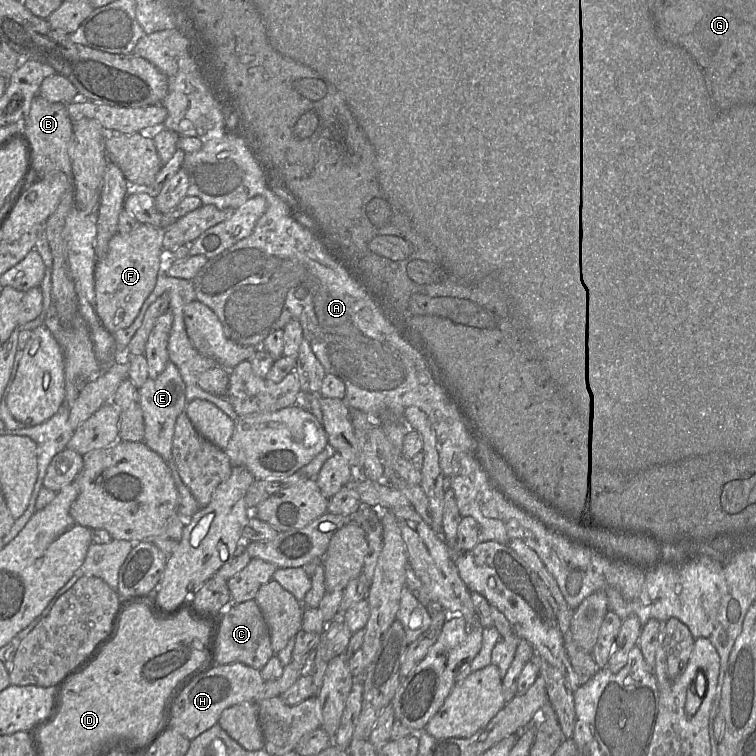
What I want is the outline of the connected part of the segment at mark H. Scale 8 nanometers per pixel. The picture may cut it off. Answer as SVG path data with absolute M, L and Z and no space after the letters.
M240 662L217 665L206 674L194 679L176 700L170 729L189 740L213 727L226 708L242 703L256 702L256 695L263 685L260 670Z

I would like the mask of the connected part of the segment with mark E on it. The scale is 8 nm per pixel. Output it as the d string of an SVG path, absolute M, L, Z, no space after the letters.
M171 361L164 371L156 378L148 378L138 388L139 402L143 412L145 435L143 442L165 461L172 460L172 441L175 423L181 413L185 412L188 404L186 399L186 385L178 367Z

